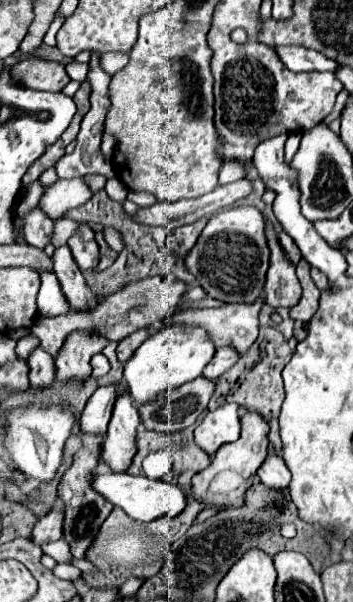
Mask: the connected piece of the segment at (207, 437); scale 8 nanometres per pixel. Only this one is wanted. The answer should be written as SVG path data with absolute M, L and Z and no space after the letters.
M226 404L216 408L214 412L208 412L194 430L194 442L208 456L214 456L222 444L234 442L238 436L240 436L238 404Z

